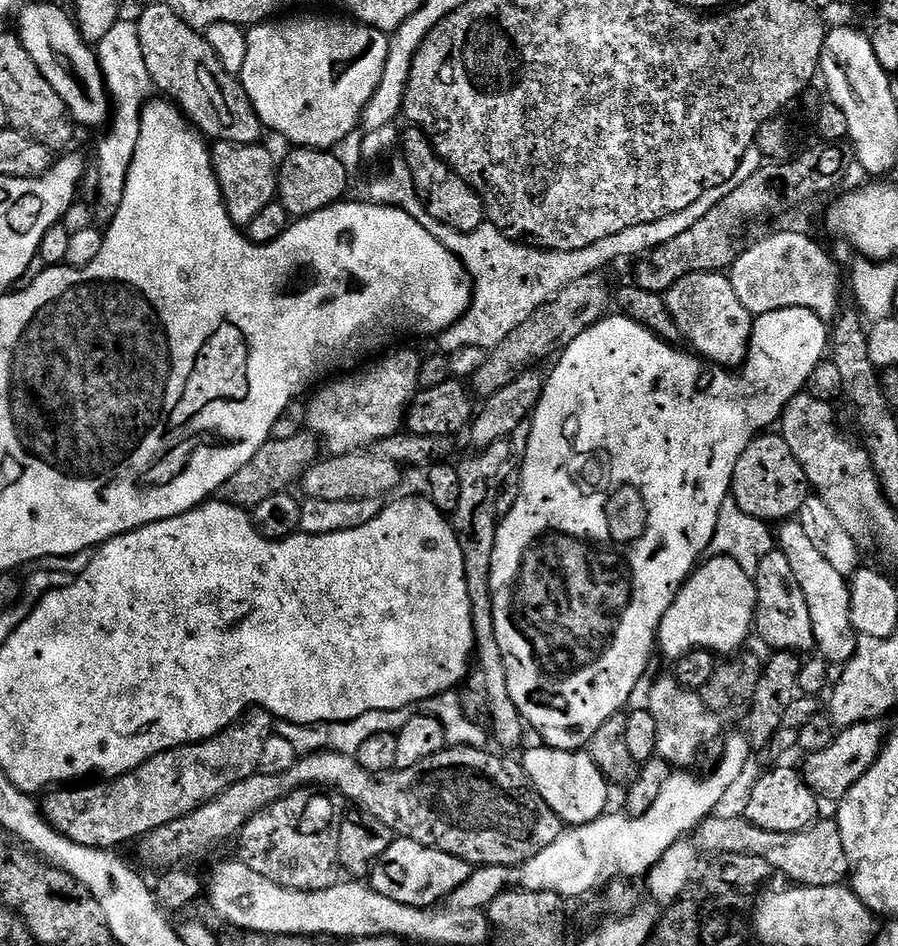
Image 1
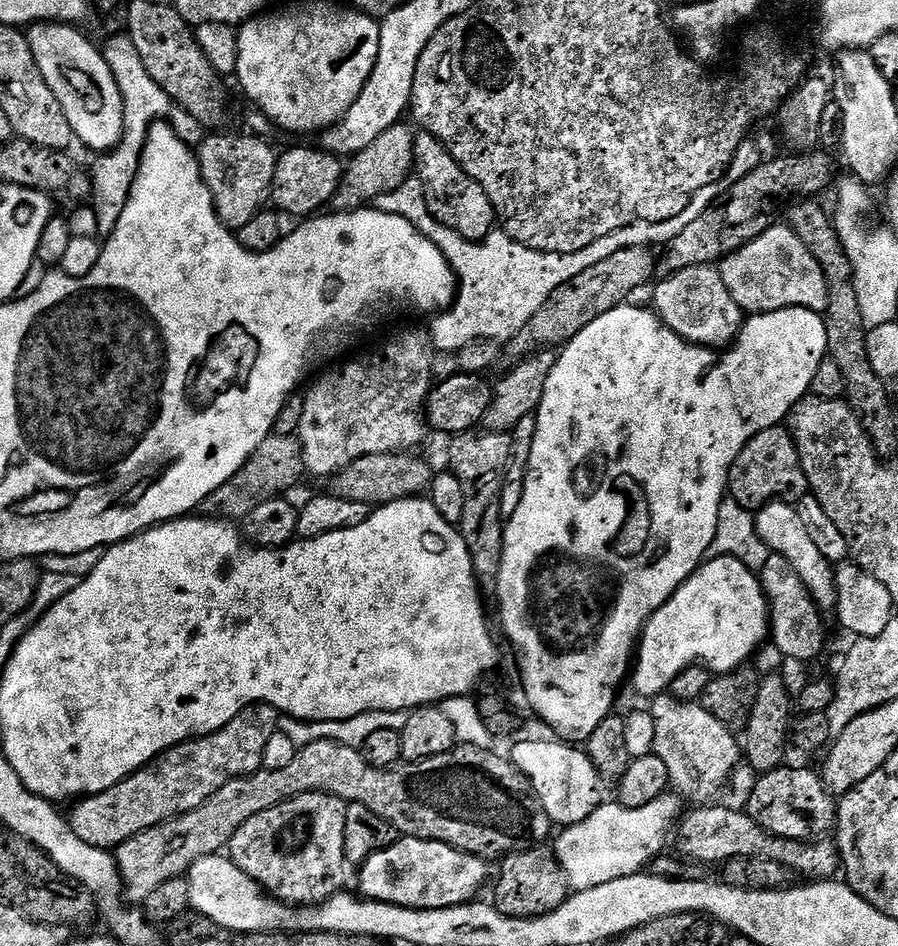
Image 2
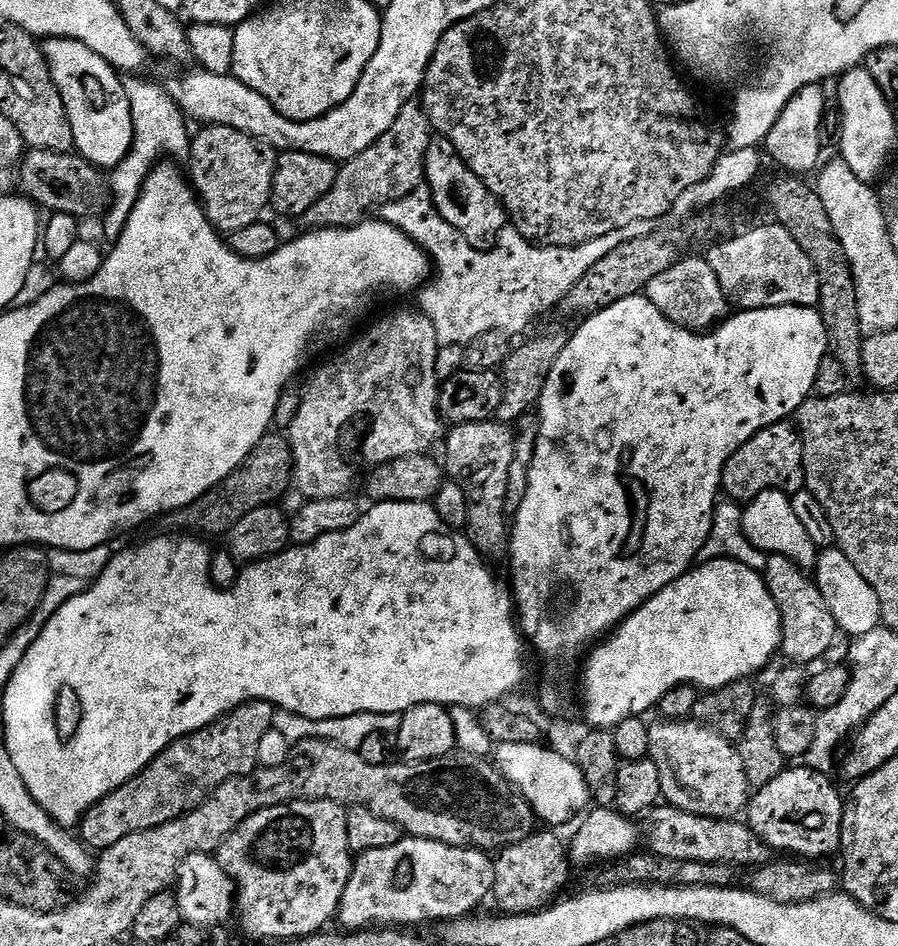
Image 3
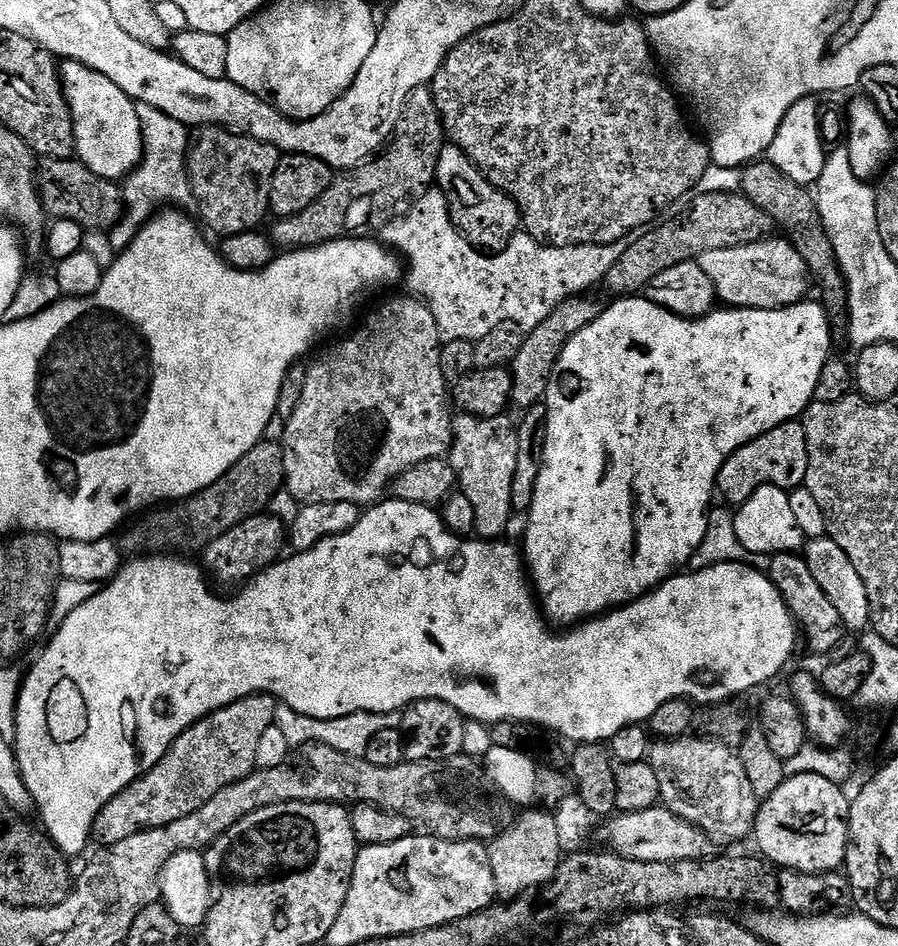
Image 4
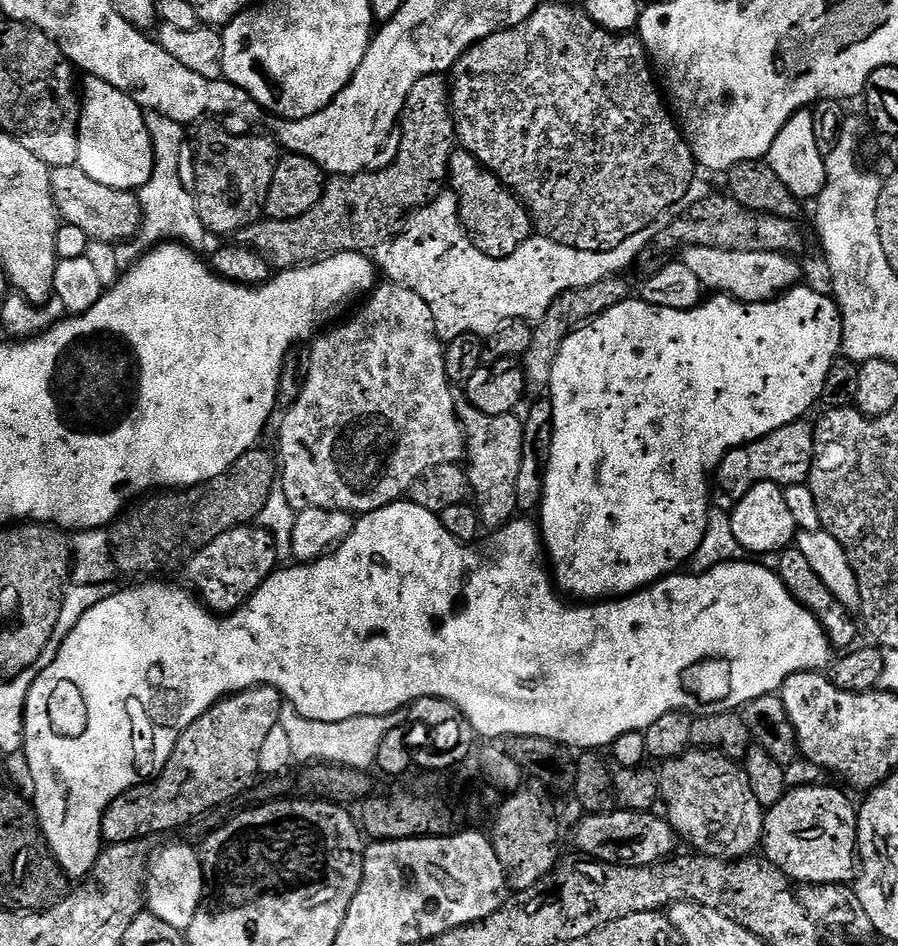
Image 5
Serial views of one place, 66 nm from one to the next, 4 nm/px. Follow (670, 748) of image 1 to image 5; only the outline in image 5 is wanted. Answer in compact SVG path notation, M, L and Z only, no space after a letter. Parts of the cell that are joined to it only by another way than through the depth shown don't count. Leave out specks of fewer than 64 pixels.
M689 750L673 760L665 760L658 768L659 799L666 819L681 841L689 840L701 856L715 856L717 860L739 860L757 851L764 835L764 813L750 790L748 775L737 761L717 756L715 752Z

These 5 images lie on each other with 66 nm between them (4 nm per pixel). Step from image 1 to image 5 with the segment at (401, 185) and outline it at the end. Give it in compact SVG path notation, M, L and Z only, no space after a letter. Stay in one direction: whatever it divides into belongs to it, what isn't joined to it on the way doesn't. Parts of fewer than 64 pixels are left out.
M444 190L435 200L431 200L423 208L412 213L401 231L383 240L374 249L374 263L385 281L394 283L399 288L414 290L414 294L418 294L418 298L422 298L422 302L430 306L430 314L434 314L437 334L441 341L449 342L466 334L491 338L505 324L538 321L562 294L570 290L578 290L582 286L594 286L594 282L602 282L617 274L624 274L628 266L653 243L648 239L647 230L627 236L626 241L628 244L624 241L618 242L618 246L614 246L608 252L587 252L562 246L558 242L536 234L531 240L518 246L514 254L495 260L482 254L472 245L472 237L468 235L464 223L460 220L460 208L456 204L455 194L451 190Z

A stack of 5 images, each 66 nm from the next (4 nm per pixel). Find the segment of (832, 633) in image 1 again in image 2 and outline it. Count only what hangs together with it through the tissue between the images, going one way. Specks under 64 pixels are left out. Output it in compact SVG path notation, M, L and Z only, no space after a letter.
M773 502L759 509L754 519L758 534L769 553L786 558L786 562L794 566L798 578L802 578L821 613L831 613L836 607L836 574L833 565L822 554L822 550L818 550L814 538L810 538L810 530L806 530L806 522L802 522L799 511L791 503Z

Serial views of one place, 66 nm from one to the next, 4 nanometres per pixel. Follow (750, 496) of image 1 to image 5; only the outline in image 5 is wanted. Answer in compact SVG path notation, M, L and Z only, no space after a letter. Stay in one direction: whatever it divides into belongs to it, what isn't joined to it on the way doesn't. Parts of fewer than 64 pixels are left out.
M797 422L782 426L782 430L774 430L774 434L766 434L741 448L728 452L716 467L714 484L721 488L732 502L740 500L754 486L762 482L787 486L803 484L812 469L812 429L808 422Z

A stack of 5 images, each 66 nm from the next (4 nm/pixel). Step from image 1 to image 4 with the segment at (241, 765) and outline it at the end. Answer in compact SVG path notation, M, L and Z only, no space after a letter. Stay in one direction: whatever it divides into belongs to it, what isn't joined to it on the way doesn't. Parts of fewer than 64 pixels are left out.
M248 696L186 729L155 768L137 778L98 814L92 827L95 843L111 846L147 828L170 826L170 822L202 810L223 788L245 780L257 771L258 742L275 725L277 707L272 696Z

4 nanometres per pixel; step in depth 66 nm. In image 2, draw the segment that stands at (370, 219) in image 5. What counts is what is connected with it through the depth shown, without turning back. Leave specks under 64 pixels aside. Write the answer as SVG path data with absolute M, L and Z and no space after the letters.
M401 122L390 126L390 130L383 132L369 148L351 157L350 163L344 169L344 182L331 202L331 207L337 213L350 213L371 205L379 196L385 196L388 192L401 188L413 175L414 142L417 133L412 132L413 125L407 123Z

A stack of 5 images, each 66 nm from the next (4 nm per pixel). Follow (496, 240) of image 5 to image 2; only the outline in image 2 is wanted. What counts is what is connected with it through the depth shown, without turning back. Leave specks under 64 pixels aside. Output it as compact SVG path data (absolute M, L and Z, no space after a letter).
M421 131L414 142L414 176L422 186L430 215L439 224L445 224L458 233L463 240L479 242L497 227L496 211L482 186L470 179L466 170L462 170L462 166L458 166L456 159L446 150L444 143L429 132Z

